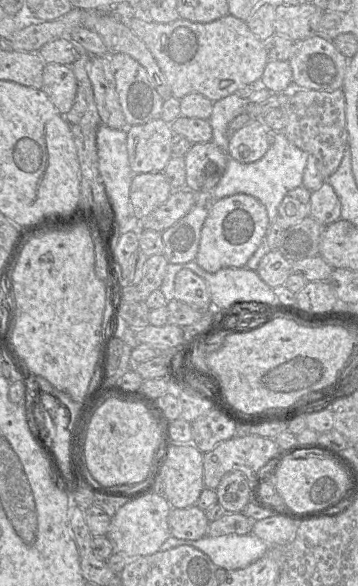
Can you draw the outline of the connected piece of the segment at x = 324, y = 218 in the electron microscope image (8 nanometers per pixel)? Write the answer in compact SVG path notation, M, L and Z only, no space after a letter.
M327 181L320 188L311 192L310 216L324 226L341 218L340 200Z

